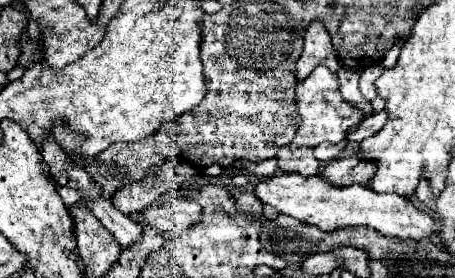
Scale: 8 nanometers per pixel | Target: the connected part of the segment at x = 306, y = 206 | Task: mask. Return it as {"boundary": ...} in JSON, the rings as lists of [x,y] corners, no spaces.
{"boundary":[[[278,174],[268,180],[262,180],[254,194],[272,204],[280,214],[288,214],[306,224],[314,224],[324,232],[332,232],[342,226],[370,226],[384,236],[396,236],[400,240],[424,240],[436,234],[436,220],[424,210],[418,210],[408,198],[398,194],[380,194],[364,184],[334,186],[322,176],[304,178],[300,174]]]}

